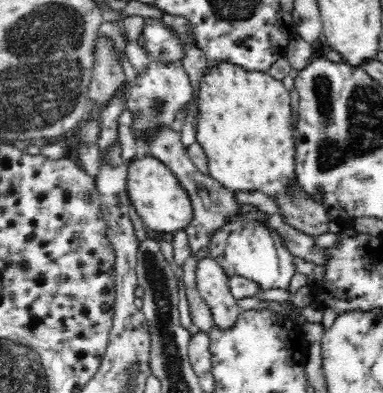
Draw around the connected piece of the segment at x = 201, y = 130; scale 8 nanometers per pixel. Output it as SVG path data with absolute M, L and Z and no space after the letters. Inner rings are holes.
M221 62L219 66L209 67L199 82L197 89L198 114L193 122L196 141L207 155L208 175L229 190L261 190L267 196L277 198L277 206L281 208L287 225L294 226L301 233L317 236L329 231L332 218L320 202L309 194L295 196L293 200L285 194L289 182L295 178L295 144L291 136L291 102L289 91L281 80L275 80L268 73L244 70L231 62Z

